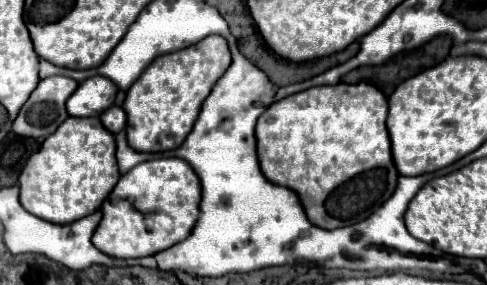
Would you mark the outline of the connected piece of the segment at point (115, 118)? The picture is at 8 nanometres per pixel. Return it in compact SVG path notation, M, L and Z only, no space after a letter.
M120 106L108 108L100 118L102 118L102 124L104 124L112 134L120 132L120 130L126 126L126 112L124 112Z

